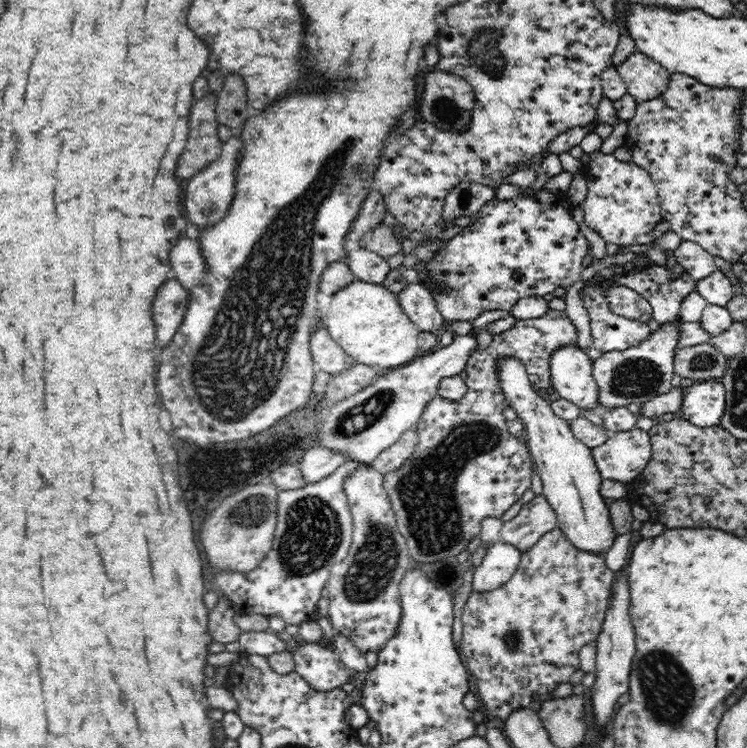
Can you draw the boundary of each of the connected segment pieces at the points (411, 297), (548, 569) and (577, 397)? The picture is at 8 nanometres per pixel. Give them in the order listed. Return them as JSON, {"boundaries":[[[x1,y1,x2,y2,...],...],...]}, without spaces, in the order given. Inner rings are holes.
{"boundaries":[[[424,282,408,283,402,290,400,290,400,292,398,292,397,297,403,311,409,316,409,319,414,322,420,331,436,332,436,330,440,330,442,325,446,323,442,313,435,305,431,289]],[[558,528,550,530,542,539,534,544,529,550,523,552,520,564,516,569,516,572,507,580,502,586,494,588,494,590,488,590,488,592,471,592,469,598,466,600,464,606,464,612,462,612,462,639,460,644,460,655,464,659,464,665,469,672,470,680,476,680,476,682,470,682,474,686,474,692,481,700,482,704,488,708,487,712,501,718,502,720,510,716,512,710,518,710,518,708,530,707,532,703,532,694,547,694,553,691,559,684,569,682,570,676,580,669,579,650,589,642,595,641,600,634,605,613,608,611,610,598,610,586,614,580,614,571,608,569,606,565,605,554,594,554,593,552,582,551,566,539,566,536]],[[564,344,550,354,550,374,552,389,562,398,583,408,596,408,598,406,598,385,593,375,593,361,587,353,577,344]]]}

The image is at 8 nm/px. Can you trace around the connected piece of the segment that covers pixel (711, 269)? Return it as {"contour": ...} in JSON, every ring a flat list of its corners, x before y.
{"contour":[[682,241,675,250,675,256,684,272,696,281,719,271,714,262,714,255,695,242]]}

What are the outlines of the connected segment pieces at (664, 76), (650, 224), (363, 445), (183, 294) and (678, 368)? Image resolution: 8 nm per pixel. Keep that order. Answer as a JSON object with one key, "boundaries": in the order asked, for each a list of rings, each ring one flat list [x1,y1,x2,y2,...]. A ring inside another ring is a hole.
{"boundaries":[[[635,53,617,67,627,88,627,93,638,102,652,100,666,89,671,72,663,68,656,60,642,53]],[[594,151,590,154,584,164,583,172,587,180,587,193,582,202,584,210,584,222,588,228,597,232,604,238,606,244,618,244,621,247,648,245,654,241,654,229,664,218,662,216,656,185,645,168,636,163,620,162,613,154,602,151]],[[470,334,454,336,453,342,446,347,437,347,402,367,384,371,374,384,330,406,319,421,318,436,310,445,332,449,344,455,346,460,371,463,415,426,426,405,439,395,440,381,459,376,474,352,476,337]],[[170,277,155,294,152,312,156,329,156,344,167,347,181,327,190,302,190,289,184,288,180,281]],[[710,342,685,346,675,351,673,372,693,381,720,380,729,358]]]}

